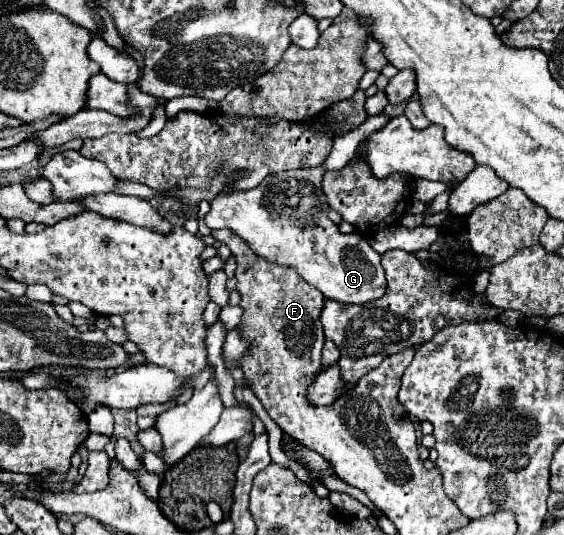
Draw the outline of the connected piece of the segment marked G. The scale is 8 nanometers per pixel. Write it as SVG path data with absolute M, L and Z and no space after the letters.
M303 167L269 175L259 187L249 191L221 191L211 201L205 225L209 229L227 227L251 243L251 249L257 255L295 267L299 275L303 275L303 279L317 287L327 299L357 305L377 301L387 289L381 255L369 247L363 235L343 235L327 217L329 205L321 189L323 173L323 167Z

